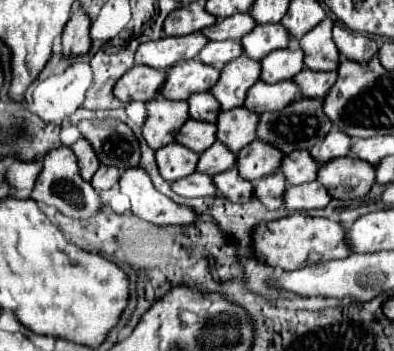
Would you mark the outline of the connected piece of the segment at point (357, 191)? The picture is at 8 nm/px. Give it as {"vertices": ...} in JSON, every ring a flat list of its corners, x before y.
{"vertices":[[344,156,322,164,318,180,326,186,332,198,362,198,376,184,376,170,372,164,360,162,360,158]]}

